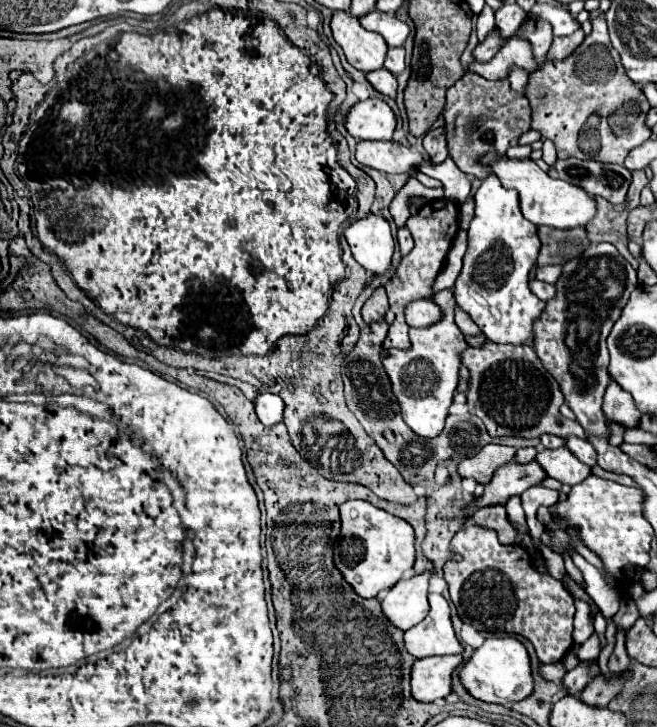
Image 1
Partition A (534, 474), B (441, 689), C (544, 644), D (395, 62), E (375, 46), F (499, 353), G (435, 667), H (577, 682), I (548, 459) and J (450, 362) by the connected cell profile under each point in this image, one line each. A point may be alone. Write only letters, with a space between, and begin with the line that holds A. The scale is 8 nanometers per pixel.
A
B G
C
D
E
F
H
I
J

